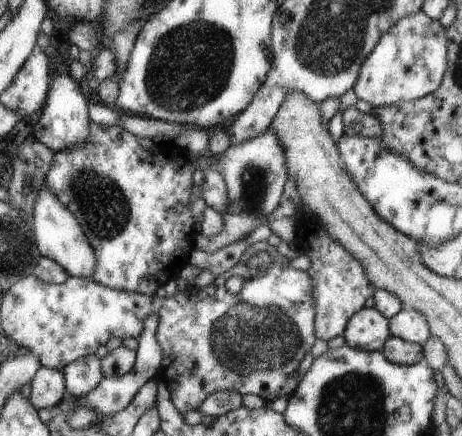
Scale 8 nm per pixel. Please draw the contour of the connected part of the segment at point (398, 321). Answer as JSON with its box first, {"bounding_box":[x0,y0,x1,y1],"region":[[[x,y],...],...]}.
{"bounding_box":[389,309,431,345],"region":[[[403,309],[389,319],[390,336],[422,345],[431,336],[427,319],[415,309]]]}

